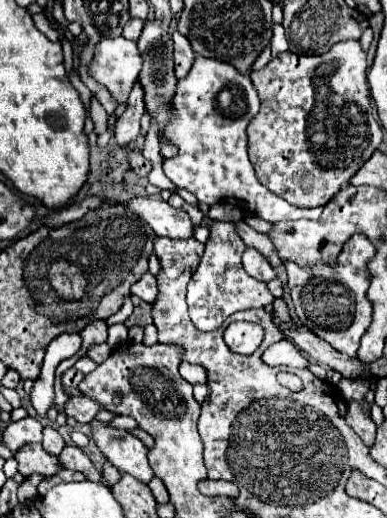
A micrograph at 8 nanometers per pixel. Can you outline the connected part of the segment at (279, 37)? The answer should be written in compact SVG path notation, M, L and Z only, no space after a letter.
M280 23L274 25L274 37L272 37L270 45L272 45L272 55L288 51L288 41L284 37L284 27Z

